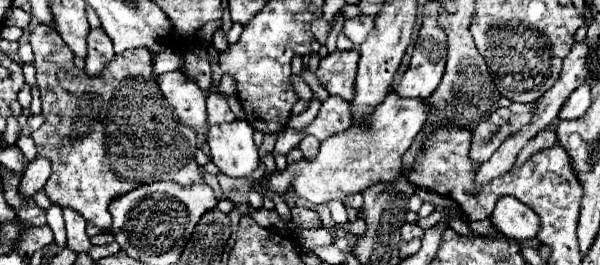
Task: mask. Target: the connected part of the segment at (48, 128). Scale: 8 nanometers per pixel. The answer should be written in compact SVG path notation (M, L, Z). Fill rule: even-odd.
M38 24L30 32L30 44L34 50L34 66L38 70L36 80L40 86L42 116L46 118L44 126L32 132L32 140L36 142L38 156L52 162L52 174L44 186L52 204L62 208L68 206L80 212L88 224L108 228L108 224L112 224L108 204L112 202L112 196L120 196L120 192L130 192L140 184L160 180L176 180L178 184L204 182L204 170L194 158L196 130L182 124L182 120L174 114L174 108L160 92L156 84L158 74L152 70L152 56L148 56L148 52L132 50L116 54L96 78L90 78L84 70L74 66L70 48L64 40L60 40L60 34L54 28Z

